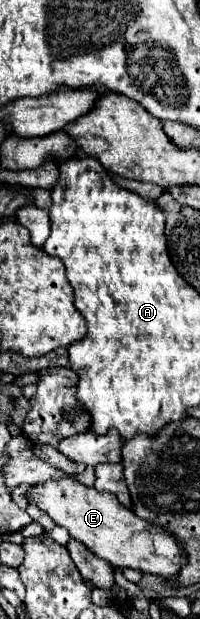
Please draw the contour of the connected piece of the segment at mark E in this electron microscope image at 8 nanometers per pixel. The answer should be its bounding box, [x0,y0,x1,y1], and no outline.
[25,477,181,579]

